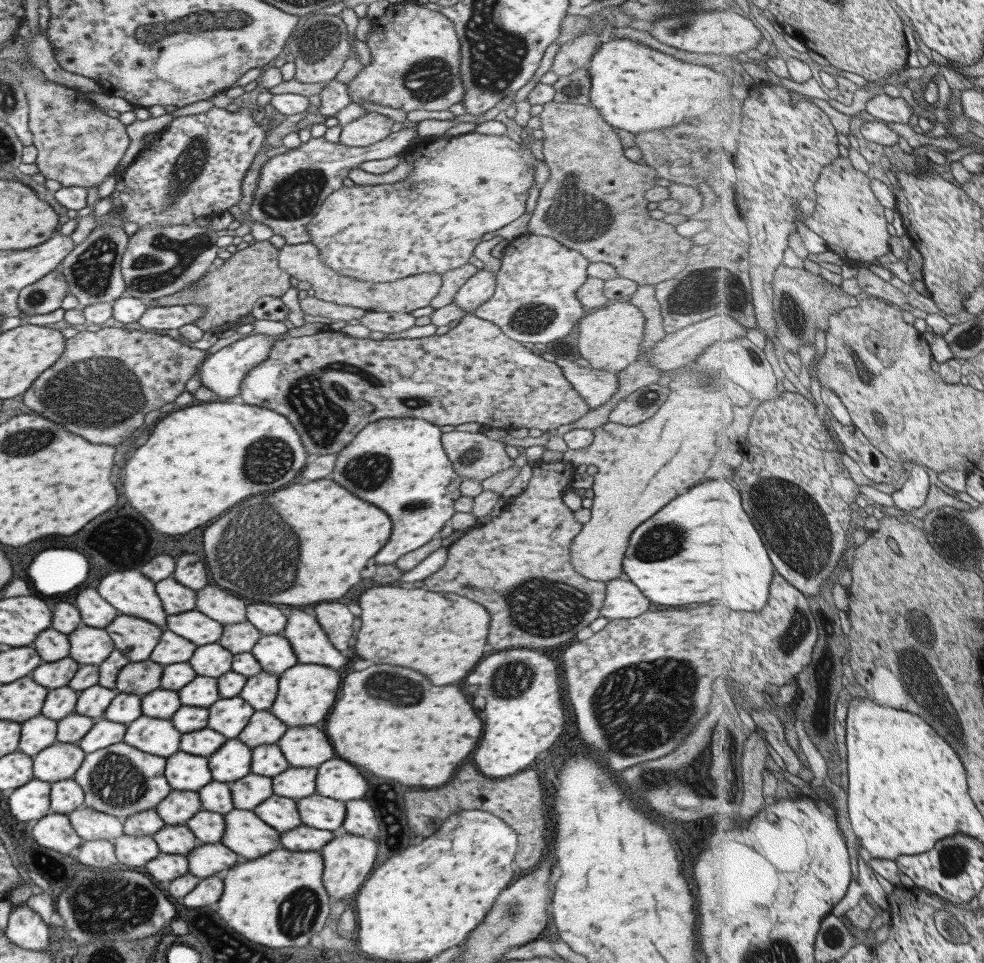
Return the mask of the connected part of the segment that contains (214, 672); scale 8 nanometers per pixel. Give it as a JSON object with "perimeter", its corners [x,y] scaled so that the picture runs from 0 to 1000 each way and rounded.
{"perimeter":[[[223,667],[200,671],[192,685],[200,701],[222,704],[235,697],[237,679]]]}

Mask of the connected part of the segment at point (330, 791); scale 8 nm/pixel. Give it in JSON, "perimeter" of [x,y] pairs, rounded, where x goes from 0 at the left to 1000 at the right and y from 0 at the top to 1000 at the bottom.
{"perimeter":[[[333,789],[322,798],[320,810],[321,823],[341,831],[360,831],[368,829],[374,820],[370,806],[352,789]]]}

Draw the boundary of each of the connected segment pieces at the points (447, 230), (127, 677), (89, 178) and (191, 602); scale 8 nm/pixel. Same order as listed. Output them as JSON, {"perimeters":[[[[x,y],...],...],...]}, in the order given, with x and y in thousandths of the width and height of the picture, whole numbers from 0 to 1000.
{"perimeters":[[[[478,137],[465,142],[439,142],[431,143],[423,152],[414,153],[409,160],[408,168],[416,168],[419,171],[419,178],[413,183],[413,186],[399,191],[362,191],[360,193],[348,192],[346,196],[340,197],[326,212],[323,222],[311,234],[315,249],[323,260],[324,267],[332,276],[340,280],[347,288],[358,288],[362,292],[372,292],[372,294],[400,294],[402,291],[415,289],[421,285],[431,285],[442,282],[449,286],[456,280],[461,280],[472,276],[483,258],[490,250],[490,245],[496,241],[502,241],[518,231],[522,231],[535,220],[535,208],[537,208],[537,197],[541,192],[546,192],[543,188],[543,172],[547,166],[542,162],[537,154],[524,150],[516,141],[493,141]]],[[[148,684],[131,687],[122,695],[119,702],[119,717],[122,720],[145,723],[164,712],[163,704],[167,693]]],[[[33,71],[28,75],[20,75],[20,87],[27,94],[29,108],[29,135],[33,137],[34,152],[38,154],[37,170],[40,179],[47,186],[58,187],[64,194],[100,193],[115,179],[133,145],[129,132],[119,123],[108,119],[90,101],[89,96],[78,94],[65,88],[51,86],[41,73]]],[[[168,600],[159,605],[159,615],[163,620],[170,639],[183,638],[189,633],[197,633],[200,624],[199,615],[187,611],[177,600]]]]}

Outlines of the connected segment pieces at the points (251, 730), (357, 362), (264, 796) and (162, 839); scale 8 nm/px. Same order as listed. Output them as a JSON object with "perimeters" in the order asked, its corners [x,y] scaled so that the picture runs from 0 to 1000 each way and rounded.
{"perimeters":[[[[260,737],[241,767],[257,778],[283,771],[293,757],[294,754],[283,748],[273,737]]],[[[481,326],[472,327],[466,336],[451,348],[442,347],[429,351],[388,353],[359,351],[346,346],[343,337],[339,339],[336,344],[325,344],[315,349],[292,350],[280,354],[276,358],[271,372],[253,385],[243,404],[245,405],[243,409],[250,420],[265,422],[293,434],[301,445],[301,449],[305,452],[305,457],[308,459],[311,469],[324,472],[343,471],[366,448],[370,447],[373,440],[387,435],[428,434],[447,443],[465,442],[465,440],[474,440],[474,438],[486,438],[486,440],[490,440],[493,444],[499,443],[515,447],[518,444],[537,444],[537,447],[547,444],[547,447],[559,448],[569,444],[573,440],[585,438],[599,427],[596,416],[572,389],[570,380],[567,380],[564,376],[554,374],[549,369],[545,369],[539,362],[533,360],[529,355],[520,353],[510,345],[510,342],[505,336],[490,332]]],[[[254,803],[240,812],[231,813],[235,820],[238,839],[258,841],[278,825],[277,808]]],[[[168,856],[167,860],[155,866],[154,870],[167,887],[183,887],[188,890],[202,876],[199,867],[189,856]]]]}

